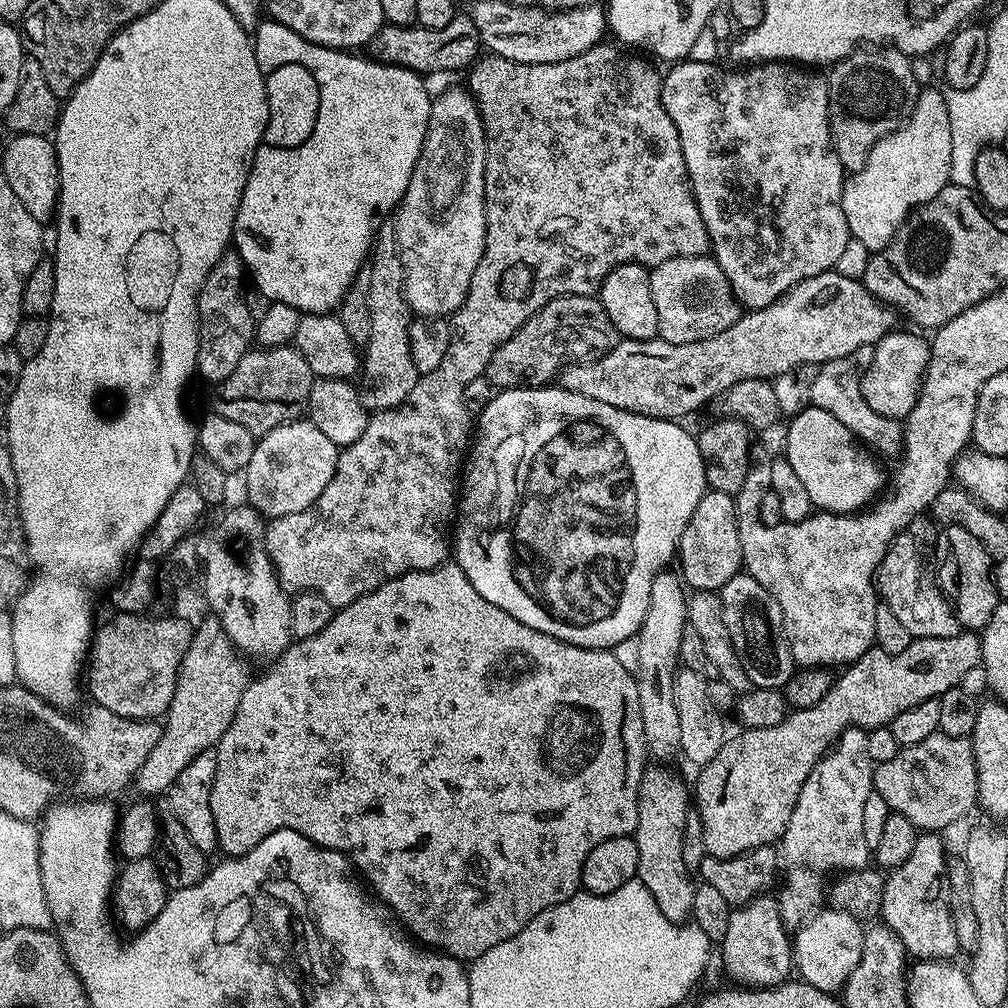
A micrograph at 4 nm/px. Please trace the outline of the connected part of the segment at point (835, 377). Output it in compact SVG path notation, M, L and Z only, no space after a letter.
M853 357L828 360L817 369L811 386L812 404L826 410L828 414L833 414L842 426L855 433L861 443L876 451L881 457L899 457L903 449L903 425L897 420L888 419L870 410L861 394L862 370L854 361Z

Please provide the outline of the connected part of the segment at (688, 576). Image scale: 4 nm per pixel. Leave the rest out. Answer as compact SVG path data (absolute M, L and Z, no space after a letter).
M705 491L680 539L678 564L679 560L683 583L698 592L717 591L724 588L726 582L741 575L744 555L733 496L725 492Z

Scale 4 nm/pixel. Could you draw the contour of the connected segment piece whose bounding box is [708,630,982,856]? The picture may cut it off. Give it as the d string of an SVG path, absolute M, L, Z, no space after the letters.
M961 630L958 635L950 638L921 636L913 639L902 654L888 654L881 648L873 647L841 671L844 673L833 681L826 698L822 698L818 706L789 711L778 726L741 731L739 735L744 739L744 756L740 756L740 748L736 748L736 752L724 760L724 804L720 804L720 836L708 836L708 845L724 847L721 849L726 856L737 856L767 844L775 845L790 822L790 814L798 802L798 794L806 778L847 728L871 730L891 725L892 720L902 714L902 710L910 710L910 706L918 706L918 702L935 700L946 694L946 690L961 687L965 675L982 664L981 658L980 637L972 630Z

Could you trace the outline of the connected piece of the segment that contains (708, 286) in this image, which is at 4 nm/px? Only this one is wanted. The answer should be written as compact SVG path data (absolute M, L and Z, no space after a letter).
M711 255L679 256L655 265L650 272L650 290L654 294L654 307L658 310L659 339L671 344L698 342L734 326L742 315L742 305L736 298L735 292L726 274L718 266Z

